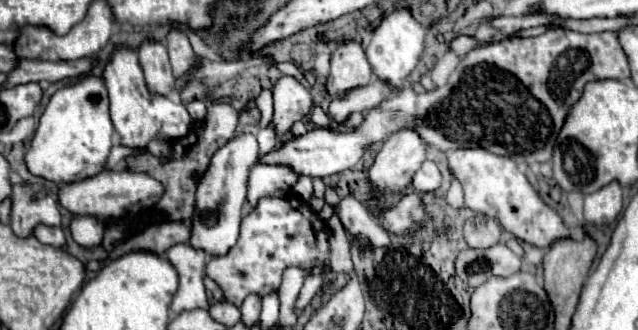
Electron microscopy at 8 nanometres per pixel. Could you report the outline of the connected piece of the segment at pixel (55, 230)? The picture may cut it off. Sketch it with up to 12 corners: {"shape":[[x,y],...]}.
{"shape":[[37,224],[39,242],[65,246],[65,234],[59,226]]}

